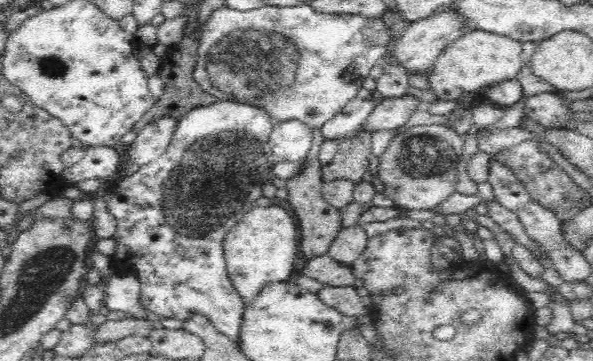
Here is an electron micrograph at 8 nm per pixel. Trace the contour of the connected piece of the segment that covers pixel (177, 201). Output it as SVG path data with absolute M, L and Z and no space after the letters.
M217 101L211 105L197 107L186 113L177 121L177 129L173 133L167 151L155 161L140 166L139 170L130 176L120 175L115 183L113 194L108 194L106 200L111 215L116 220L116 233L112 239L117 243L117 252L111 262L117 270L124 274L133 275L140 281L141 303L148 312L160 317L171 317L185 321L188 317L201 314L211 320L219 332L224 333L234 344L239 345L239 335L241 335L241 325L243 325L243 314L246 304L239 293L235 290L230 279L230 274L226 269L223 243L225 237L231 229L238 225L246 213L249 213L259 197L263 197L263 185L270 183L270 174L273 165L278 161L273 157L271 144L269 144L270 133L275 121L262 107L255 107L250 103L239 101Z

